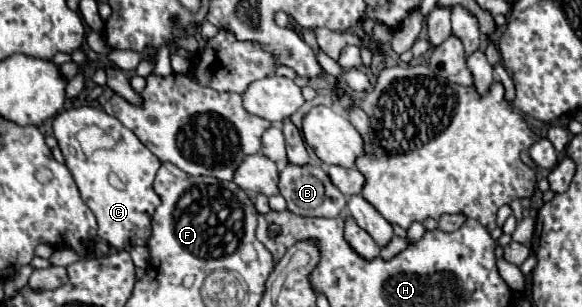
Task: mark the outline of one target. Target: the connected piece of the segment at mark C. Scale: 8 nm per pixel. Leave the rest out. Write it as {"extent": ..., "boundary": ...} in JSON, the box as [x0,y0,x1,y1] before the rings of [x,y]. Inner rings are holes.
{"extent":[53,105,161,249],"boundary":[[[91,105],[73,107],[73,109],[65,109],[65,111],[57,113],[55,121],[53,121],[53,135],[65,157],[65,165],[71,171],[71,175],[79,187],[81,199],[87,203],[87,207],[97,217],[97,225],[99,225],[97,235],[115,249],[147,245],[147,241],[151,237],[151,219],[155,213],[155,205],[161,203],[159,195],[153,189],[153,179],[161,167],[161,161],[125,125],[123,125],[123,151],[117,151],[113,147],[113,149],[95,151],[87,157],[77,141],[77,133],[83,127],[87,127],[89,123],[97,125],[101,131],[113,135],[113,139],[117,139],[117,145],[119,145],[121,121],[117,117],[107,115],[103,109],[97,109]],[[111,173],[115,173],[123,181],[125,189],[117,189],[111,183]]]}

